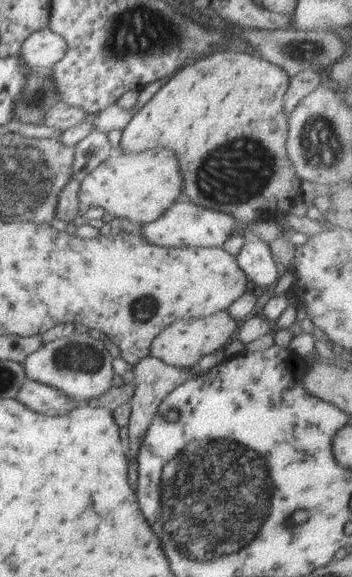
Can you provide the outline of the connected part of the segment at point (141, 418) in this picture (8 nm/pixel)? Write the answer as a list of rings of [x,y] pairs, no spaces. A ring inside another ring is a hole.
[[[145,357],[141,359],[136,365],[134,365],[134,386],[135,392],[133,392],[133,398],[130,400],[131,404],[131,414],[128,424],[129,429],[129,446],[127,450],[127,458],[136,458],[138,455],[138,450],[140,449],[143,437],[145,436],[145,431],[153,416],[157,414],[157,409],[163,399],[175,390],[178,386],[181,386],[184,382],[187,382],[192,377],[190,370],[188,368],[177,368],[177,366],[171,366],[165,364],[162,360],[155,357]]]

